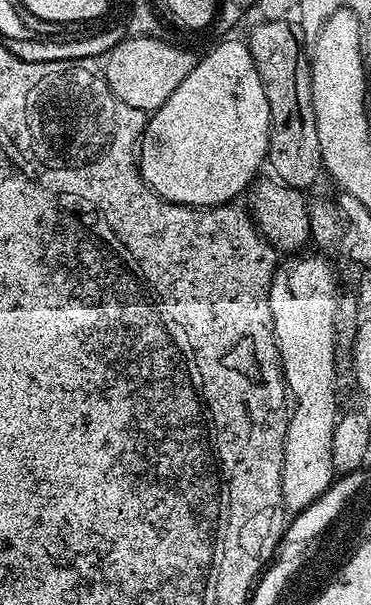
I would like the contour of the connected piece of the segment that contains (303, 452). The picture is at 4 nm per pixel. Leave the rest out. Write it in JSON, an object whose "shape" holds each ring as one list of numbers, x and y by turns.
{"shape":[[298,253,277,264,270,282,270,308,278,356,282,361,282,378,292,400,292,414,286,424,282,458,282,500,287,512,297,513,311,506,329,489,336,478,332,465,332,433,340,418,338,411,338,301,340,290,330,263,321,254]]}

